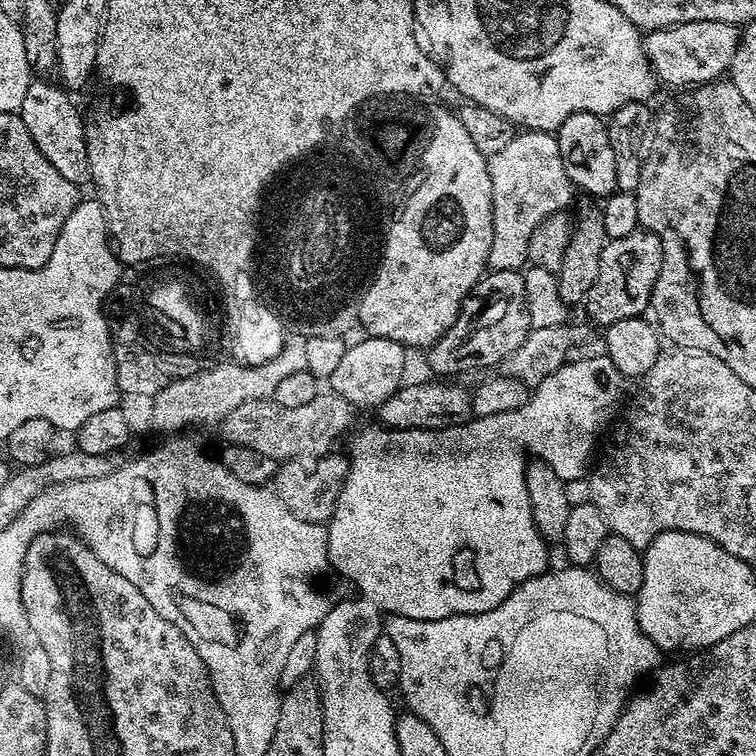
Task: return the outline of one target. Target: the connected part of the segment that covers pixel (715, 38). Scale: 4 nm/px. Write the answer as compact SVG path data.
M695 20L647 33L643 37L644 52L652 64L657 81L684 84L680 86L710 84L713 80L721 79L732 65L740 34L741 29L730 22Z

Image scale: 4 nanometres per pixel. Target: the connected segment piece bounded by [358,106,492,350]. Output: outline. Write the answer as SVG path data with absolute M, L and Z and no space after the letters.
M445 106L438 113L436 140L422 149L419 162L422 175L413 187L417 188L409 194L404 209L398 212L385 235L380 268L362 298L358 321L368 336L390 338L408 350L427 350L442 338L442 334L446 334L446 330L450 330L458 318L461 304L480 277L485 275L492 241L492 187L488 157L480 153L474 142L470 142L466 126L462 126L459 115L451 107Z

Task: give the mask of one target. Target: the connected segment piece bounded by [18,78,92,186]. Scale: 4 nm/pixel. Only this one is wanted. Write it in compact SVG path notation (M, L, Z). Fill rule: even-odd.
M44 78L33 79L26 90L26 98L22 102L18 115L26 122L26 130L30 130L30 138L34 138L34 146L42 150L46 162L78 186L84 186L92 179L90 174L90 158L86 154L86 134L84 133L85 117L80 117L76 104L68 96L59 83L49 82Z

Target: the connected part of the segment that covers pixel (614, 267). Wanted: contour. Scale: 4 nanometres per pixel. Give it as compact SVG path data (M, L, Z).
M637 230L626 238L609 240L602 250L598 278L594 278L594 286L590 286L588 298L582 305L583 311L588 311L587 319L593 325L607 326L622 318L643 317L652 303L652 291L663 261L664 251L660 240L652 232Z

